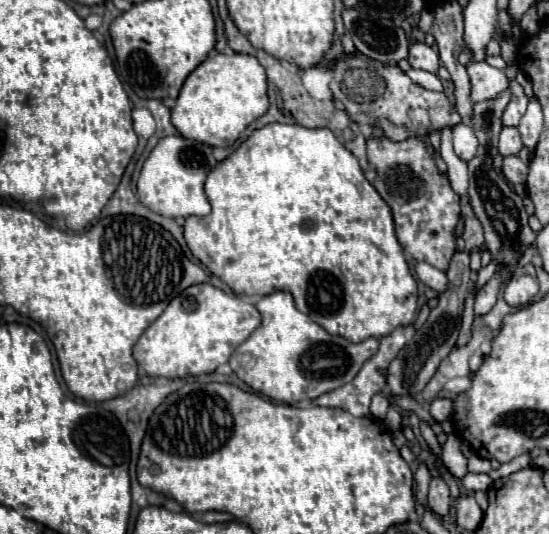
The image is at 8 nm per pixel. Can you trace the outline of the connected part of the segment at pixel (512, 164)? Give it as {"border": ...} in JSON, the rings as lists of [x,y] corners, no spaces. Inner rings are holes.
{"border":[[[506,157],[504,159],[504,169],[502,173],[506,175],[506,179],[514,185],[518,183],[526,183],[528,177],[528,165],[524,161],[520,161],[520,157]]]}

